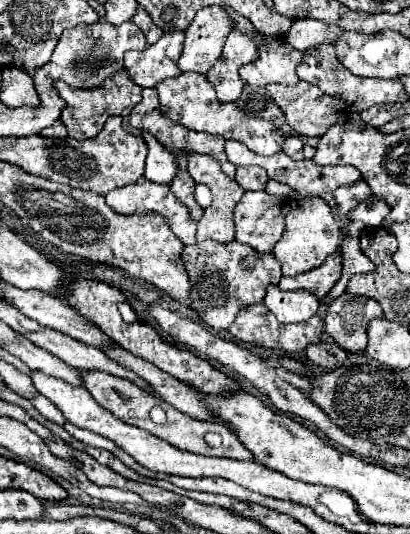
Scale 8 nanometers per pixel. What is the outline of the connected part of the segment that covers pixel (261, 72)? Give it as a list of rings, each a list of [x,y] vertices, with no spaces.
[[[277,42],[271,48],[259,46],[259,58],[251,64],[241,66],[241,80],[249,86],[267,86],[267,84],[297,84],[295,74],[297,64],[301,62],[301,52],[291,48],[287,42]]]

